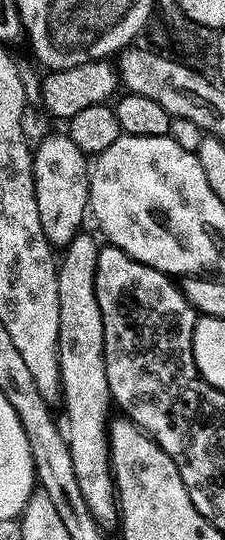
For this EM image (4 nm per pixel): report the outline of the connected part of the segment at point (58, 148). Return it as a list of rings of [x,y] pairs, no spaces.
[[[51,136],[43,140],[33,152],[35,166],[35,197],[37,210],[41,210],[41,226],[45,230],[45,238],[55,250],[66,250],[75,238],[84,231],[83,219],[88,219],[91,206],[91,174],[89,171],[89,156],[81,151],[71,141],[70,136]]]

